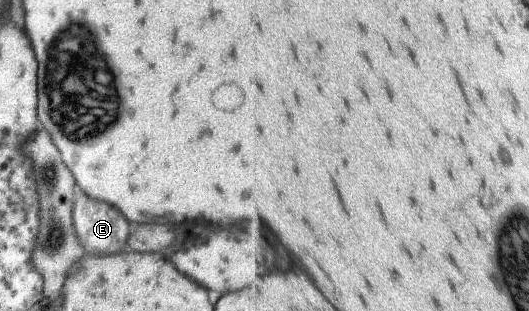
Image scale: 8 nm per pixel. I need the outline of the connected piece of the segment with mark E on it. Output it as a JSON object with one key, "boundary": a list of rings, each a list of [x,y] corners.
{"boundary":[[[77,190],[71,207],[71,221],[77,243],[83,254],[94,253],[95,256],[102,257],[104,253],[126,251],[126,239],[128,239],[130,225],[116,209],[112,209],[104,201],[92,199]]]}

